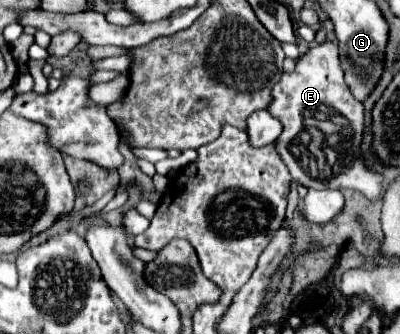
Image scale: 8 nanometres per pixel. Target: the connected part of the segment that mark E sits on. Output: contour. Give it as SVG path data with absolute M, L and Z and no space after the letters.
M330 41L316 45L308 49L296 63L296 69L292 73L284 73L278 85L272 89L272 101L268 105L270 115L278 117L282 121L282 135L274 143L278 149L278 155L282 157L284 165L288 167L292 179L304 187L312 189L358 189L368 199L376 201L382 189L382 175L376 175L368 171L362 165L360 155L360 141L362 141L362 127L364 127L364 107L354 99L350 93L350 87L344 81L344 71L340 67L338 59L338 47Z

